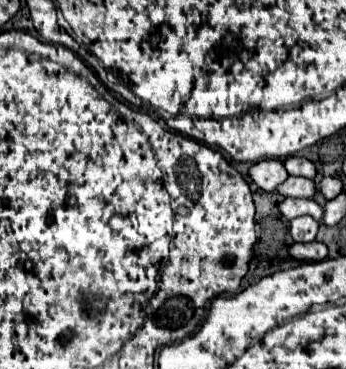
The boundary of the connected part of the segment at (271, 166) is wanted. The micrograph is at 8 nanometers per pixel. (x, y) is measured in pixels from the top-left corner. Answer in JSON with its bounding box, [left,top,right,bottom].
[249,158,289,192]

